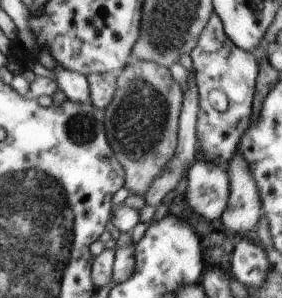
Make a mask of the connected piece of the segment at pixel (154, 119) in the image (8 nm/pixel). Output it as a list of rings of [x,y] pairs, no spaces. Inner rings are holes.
[[[133,56],[131,63],[122,68],[116,77],[117,90],[113,100],[104,111],[104,129],[108,145],[111,146],[119,164],[124,168],[124,186],[136,194],[145,194],[147,187],[154,178],[162,173],[167,161],[174,156],[178,145],[178,122],[182,107],[183,91],[173,76],[169,67],[153,61],[140,60]]]

